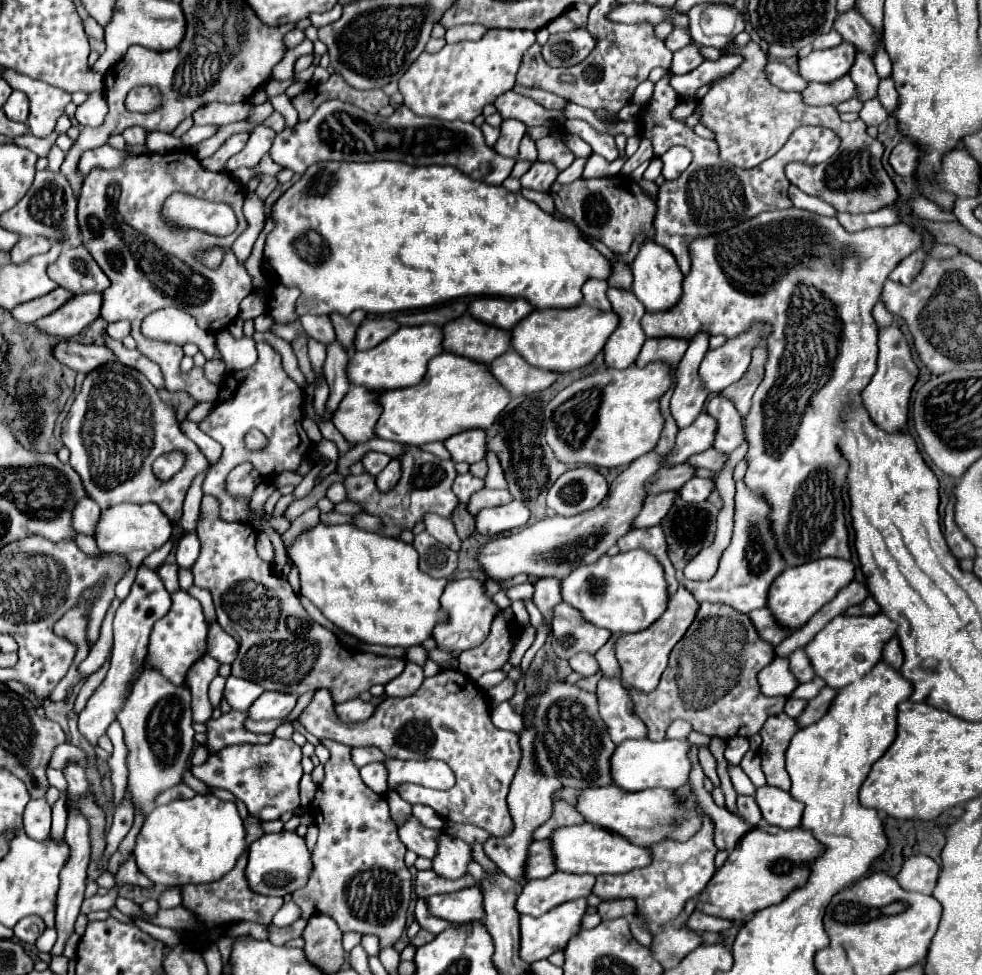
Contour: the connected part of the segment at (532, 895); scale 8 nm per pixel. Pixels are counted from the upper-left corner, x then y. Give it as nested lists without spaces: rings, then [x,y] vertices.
[[[557,871],[547,879],[529,879],[515,901],[515,909],[519,915],[541,917],[565,901],[589,897],[593,885],[593,875],[573,875],[565,871]]]

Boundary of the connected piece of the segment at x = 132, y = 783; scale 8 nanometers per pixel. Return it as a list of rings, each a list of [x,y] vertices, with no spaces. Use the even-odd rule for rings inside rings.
[[[149,669],[143,671],[133,685],[131,697],[121,707],[117,721],[125,731],[125,743],[129,747],[129,783],[127,789],[133,795],[137,809],[149,813],[155,809],[155,797],[177,783],[181,783],[187,761],[193,753],[193,727],[191,727],[191,693],[169,683],[161,673]]]

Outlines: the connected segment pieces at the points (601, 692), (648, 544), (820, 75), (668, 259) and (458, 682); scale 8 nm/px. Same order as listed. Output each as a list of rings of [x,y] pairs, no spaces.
[[[601,679],[597,685],[599,713],[609,727],[615,745],[627,739],[647,739],[647,727],[635,715],[633,703],[621,679]]]
[[[649,527],[649,529],[635,529],[631,533],[627,533],[625,537],[619,539],[619,549],[621,551],[631,551],[631,549],[645,549],[649,553],[653,553],[661,565],[665,567],[667,573],[667,583],[669,583],[669,595],[673,595],[679,587],[679,581],[675,579],[675,569],[669,561],[667,555],[667,539],[663,535],[663,529],[657,527]]]
[[[841,43],[833,49],[811,51],[807,57],[799,59],[799,75],[805,81],[831,83],[849,73],[855,63],[855,45]]]
[[[647,241],[641,245],[633,265],[633,285],[631,291],[639,297],[639,301],[645,305],[645,309],[649,313],[661,313],[671,309],[679,299],[681,299],[681,283],[683,283],[683,273],[679,269],[679,265],[675,263],[675,257],[661,245]]]
[[[441,671],[433,677],[427,677],[421,683],[421,687],[409,697],[383,699],[377,705],[375,715],[371,715],[371,719],[367,719],[363,723],[339,721],[339,717],[333,711],[331,691],[319,689],[315,693],[311,705],[303,711],[299,721],[305,725],[305,729],[311,735],[315,735],[319,739],[327,737],[327,739],[345,743],[349,747],[379,747],[387,757],[395,757],[395,759],[441,759],[441,761],[445,761],[455,771],[455,777],[457,777],[455,787],[451,787],[447,791],[433,791],[433,789],[425,789],[425,787],[407,783],[405,787],[403,785],[399,787],[399,795],[405,801],[409,801],[411,805],[423,803],[423,805],[433,807],[447,821],[471,823],[471,825],[477,825],[477,827],[489,831],[493,837],[505,837],[513,829],[513,821],[511,821],[511,815],[507,809],[507,791],[509,791],[511,779],[515,775],[517,761],[521,759],[519,735],[515,735],[515,757],[513,757],[513,733],[493,727],[489,713],[491,711],[489,711],[489,703],[485,699],[485,695],[477,689],[477,685],[469,677],[465,677],[459,671]]]

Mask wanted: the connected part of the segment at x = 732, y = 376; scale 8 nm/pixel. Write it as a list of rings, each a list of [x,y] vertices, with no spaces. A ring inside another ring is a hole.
[[[755,323],[751,331],[727,339],[725,345],[719,349],[707,351],[701,367],[699,367],[699,377],[703,387],[709,393],[721,393],[729,385],[737,383],[751,361],[751,349],[763,345],[763,335],[767,335],[771,329],[765,323]]]

